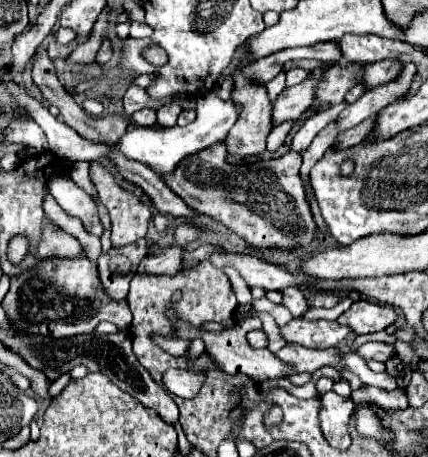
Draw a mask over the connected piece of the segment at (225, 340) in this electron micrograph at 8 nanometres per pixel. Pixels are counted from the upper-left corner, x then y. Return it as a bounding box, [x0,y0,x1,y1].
[166,308,290,382]

